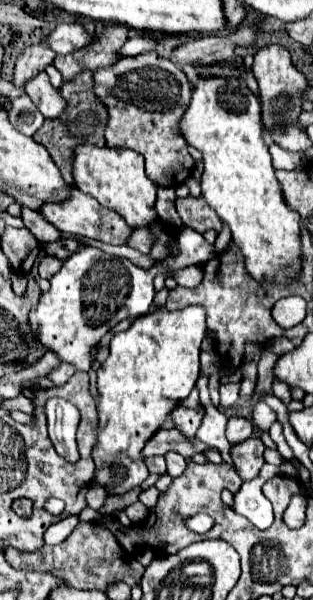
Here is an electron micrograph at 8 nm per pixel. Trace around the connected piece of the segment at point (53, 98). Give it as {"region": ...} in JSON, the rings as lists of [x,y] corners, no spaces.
{"region":[[[40,71],[36,77],[28,79],[24,85],[24,91],[38,105],[44,117],[58,117],[64,111],[64,99],[60,91],[50,85],[46,71]]]}

